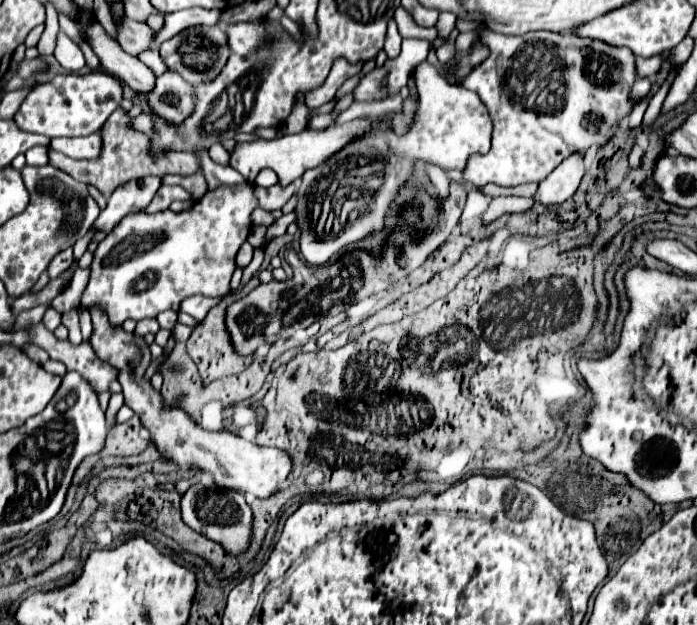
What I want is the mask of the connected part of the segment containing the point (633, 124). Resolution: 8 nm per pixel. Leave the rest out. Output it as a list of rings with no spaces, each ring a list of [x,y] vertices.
[[[644,100],[637,104],[629,115],[629,128],[637,128],[641,125],[644,113],[648,107],[649,101]]]

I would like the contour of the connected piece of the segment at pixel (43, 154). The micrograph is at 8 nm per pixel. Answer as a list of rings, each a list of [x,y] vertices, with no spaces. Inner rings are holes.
[[[34,147],[26,151],[26,163],[28,165],[48,165],[48,149],[46,147]]]

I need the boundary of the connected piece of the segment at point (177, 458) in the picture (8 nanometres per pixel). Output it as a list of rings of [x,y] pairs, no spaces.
[[[100,305],[92,307],[90,311],[94,331],[90,337],[90,343],[96,351],[96,355],[112,365],[118,371],[118,381],[122,385],[122,393],[126,397],[126,405],[140,417],[142,427],[150,431],[150,437],[158,449],[158,453],[176,465],[188,465],[192,469],[200,469],[206,473],[218,487],[236,489],[240,493],[248,491],[254,497],[270,497],[278,491],[278,485],[288,477],[292,469],[292,459],[288,453],[280,449],[260,447],[256,443],[250,443],[242,439],[236,433],[230,431],[208,431],[198,427],[182,409],[168,407],[148,379],[144,379],[144,373],[152,361],[150,347],[144,341],[144,337],[138,337],[134,333],[124,331],[122,327],[116,327],[108,321],[108,315]]]

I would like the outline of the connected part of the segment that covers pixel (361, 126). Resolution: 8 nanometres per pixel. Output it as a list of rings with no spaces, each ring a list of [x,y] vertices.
[[[354,119],[344,125],[334,125],[324,131],[302,131],[296,135],[282,135],[272,141],[250,141],[250,143],[236,143],[236,147],[230,151],[230,167],[234,167],[246,181],[254,181],[254,177],[262,169],[272,169],[278,175],[280,187],[288,187],[296,179],[304,175],[304,171],[314,169],[328,161],[332,155],[342,151],[348,143],[364,137],[374,127],[374,121],[368,123],[368,119]]]

